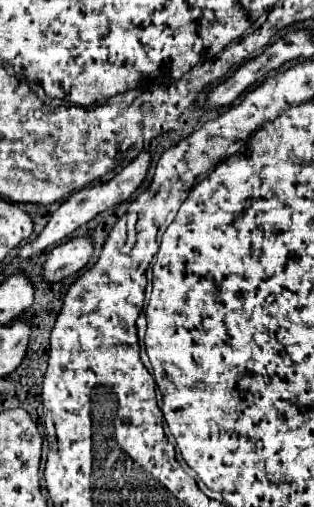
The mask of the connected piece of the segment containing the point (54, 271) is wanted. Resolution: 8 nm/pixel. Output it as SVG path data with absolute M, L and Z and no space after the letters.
M75 237L67 243L55 247L45 265L43 265L43 277L49 283L63 281L69 275L75 275L81 271L89 259L93 257L93 239L91 237Z

